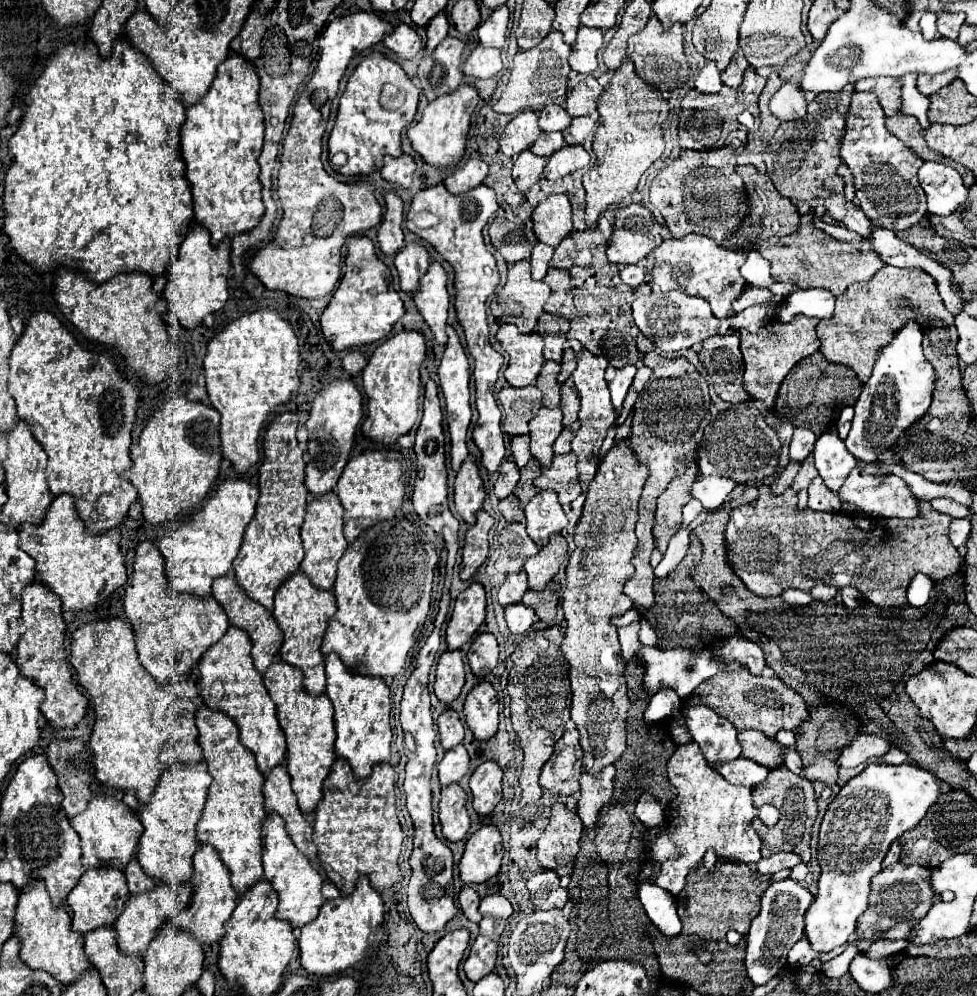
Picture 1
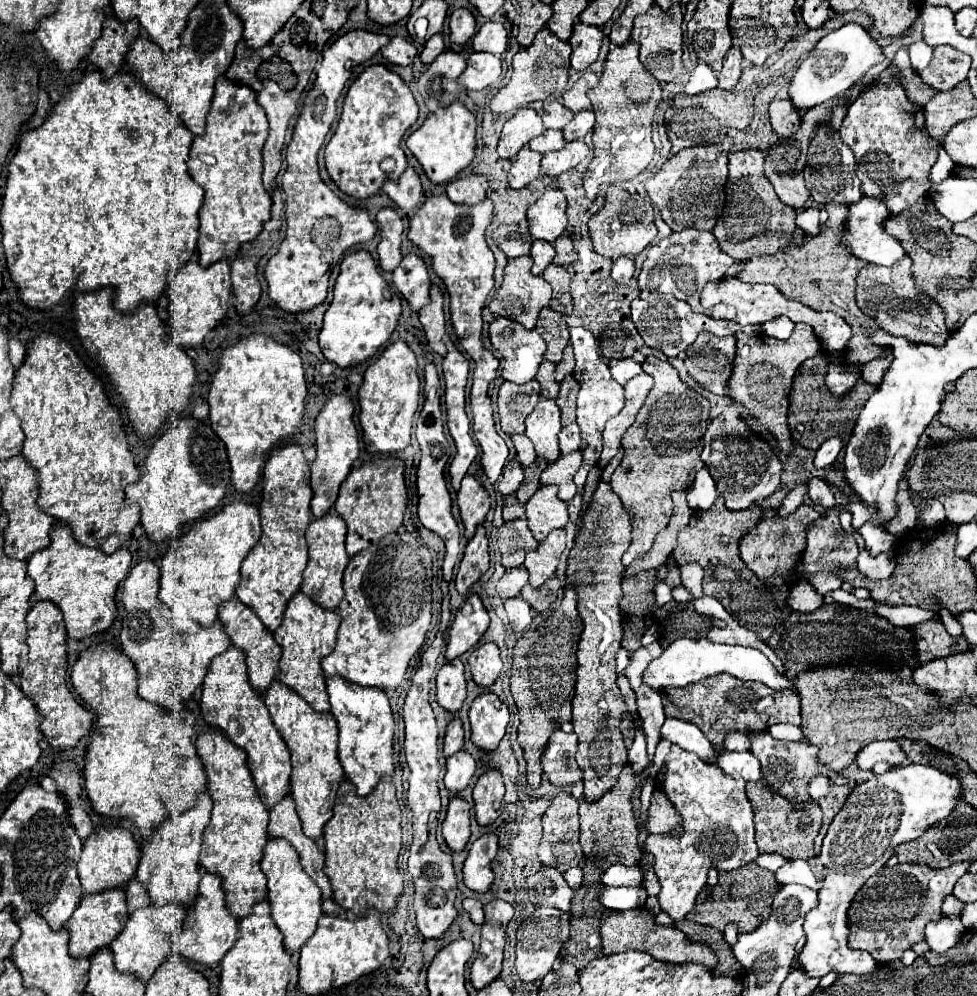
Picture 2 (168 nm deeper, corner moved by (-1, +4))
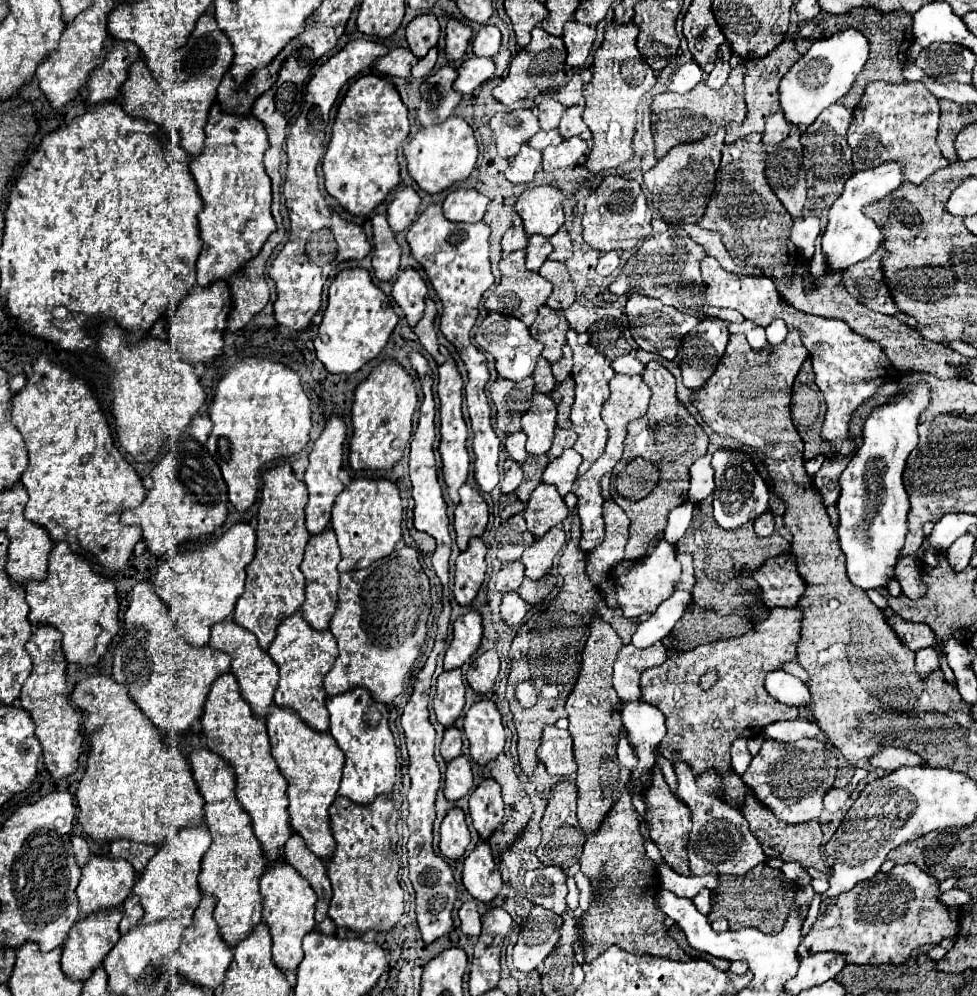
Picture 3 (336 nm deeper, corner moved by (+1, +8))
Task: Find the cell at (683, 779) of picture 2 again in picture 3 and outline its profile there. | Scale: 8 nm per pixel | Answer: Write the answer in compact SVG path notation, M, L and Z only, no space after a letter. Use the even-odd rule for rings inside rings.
M675 762L675 764L677 764L675 774L679 780L679 788L675 796L683 800L693 814L693 830L689 840L689 860L691 860L693 876L703 876L703 874L743 876L757 864L763 864L767 856L763 854L757 838L751 834L743 814L719 798L717 786L721 784L721 778L717 776L717 772L709 770L705 774L695 776L685 762Z

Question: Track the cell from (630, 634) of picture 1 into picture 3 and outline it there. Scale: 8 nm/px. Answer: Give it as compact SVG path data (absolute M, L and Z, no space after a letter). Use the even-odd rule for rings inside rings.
M658 747L655 750L655 761L661 766L661 770L664 774L665 780L669 785L671 792L674 793L677 788L677 778L673 766L668 759L661 756Z

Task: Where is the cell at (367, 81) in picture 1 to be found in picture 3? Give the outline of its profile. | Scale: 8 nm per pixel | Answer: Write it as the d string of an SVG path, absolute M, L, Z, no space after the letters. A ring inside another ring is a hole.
M361 76L347 90L323 158L325 190L353 216L367 216L399 184L397 148L409 134L407 106L387 78Z

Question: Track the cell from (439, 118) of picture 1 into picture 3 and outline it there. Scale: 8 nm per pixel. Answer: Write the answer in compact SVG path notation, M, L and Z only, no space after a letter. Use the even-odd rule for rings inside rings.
M451 116L445 122L431 126L429 130L421 128L403 146L403 156L407 160L407 170L417 182L417 186L427 194L437 194L471 176L477 162L477 142L467 122L457 116Z

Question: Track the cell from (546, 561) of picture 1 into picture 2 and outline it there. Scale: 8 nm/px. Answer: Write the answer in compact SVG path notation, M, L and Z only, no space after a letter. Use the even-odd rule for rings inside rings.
M553 530L537 550L531 550L525 558L525 568L529 570L529 584L539 588L557 570L559 558L565 550L565 530Z

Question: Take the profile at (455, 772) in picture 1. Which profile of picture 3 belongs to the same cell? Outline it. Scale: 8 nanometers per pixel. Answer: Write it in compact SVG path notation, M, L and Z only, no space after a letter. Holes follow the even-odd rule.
M459 756L447 764L445 772L445 798L449 802L457 802L459 798L467 796L473 788L473 774L471 764L465 756Z

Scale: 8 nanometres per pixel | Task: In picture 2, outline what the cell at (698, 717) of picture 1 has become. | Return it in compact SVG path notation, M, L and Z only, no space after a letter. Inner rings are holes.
M733 730L733 732L727 732L725 734L723 746L727 750L749 750L749 738L747 738L747 734Z

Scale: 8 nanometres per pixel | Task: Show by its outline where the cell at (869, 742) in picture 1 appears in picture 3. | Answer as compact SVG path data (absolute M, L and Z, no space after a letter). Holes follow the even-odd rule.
M883 746L871 760L871 766L875 768L883 768L887 772L893 772L901 766L919 766L919 764L925 764L925 760L915 754L915 752L909 752L905 748L895 748L895 746Z

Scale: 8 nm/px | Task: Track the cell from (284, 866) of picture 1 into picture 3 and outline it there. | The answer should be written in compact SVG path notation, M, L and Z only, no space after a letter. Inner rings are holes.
M281 862L281 864L269 864L267 872L261 878L263 896L263 922L269 926L271 940L273 940L273 962L283 972L295 972L301 964L303 950L301 940L305 934L315 930L315 902L317 896L313 894L313 888L309 882L305 882L293 866Z

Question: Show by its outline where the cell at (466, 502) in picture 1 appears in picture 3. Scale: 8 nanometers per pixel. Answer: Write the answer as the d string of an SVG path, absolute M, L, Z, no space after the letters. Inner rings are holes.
M463 484L459 490L461 502L455 508L455 536L457 546L463 552L471 538L481 538L487 526L487 504L483 496L471 488L469 484Z

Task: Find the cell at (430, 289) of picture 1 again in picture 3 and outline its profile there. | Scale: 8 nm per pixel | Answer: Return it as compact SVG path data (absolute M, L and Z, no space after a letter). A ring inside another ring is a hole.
M427 298L425 302L425 312L423 312L423 318L417 322L415 326L415 334L421 342L421 346L433 356L433 360L437 362L437 366L441 366L445 362L445 358L439 354L439 342L437 342L437 332L435 332L435 326L433 326L433 320L435 320L435 302L431 298Z

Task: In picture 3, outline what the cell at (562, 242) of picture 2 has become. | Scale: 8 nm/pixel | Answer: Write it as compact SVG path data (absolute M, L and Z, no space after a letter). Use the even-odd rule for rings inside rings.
M563 228L557 234L553 234L549 238L549 242L553 244L553 252L549 254L549 260L561 260L561 262L565 262L567 258L573 256L573 244L569 240L569 234Z

